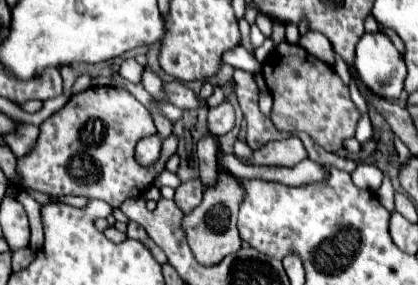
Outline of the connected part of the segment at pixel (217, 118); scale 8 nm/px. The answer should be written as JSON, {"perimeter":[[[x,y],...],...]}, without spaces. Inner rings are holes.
{"perimeter":[[[224,98],[224,102],[220,106],[210,108],[208,112],[208,130],[216,136],[228,134],[236,124],[236,112],[234,106],[228,98]]]}

